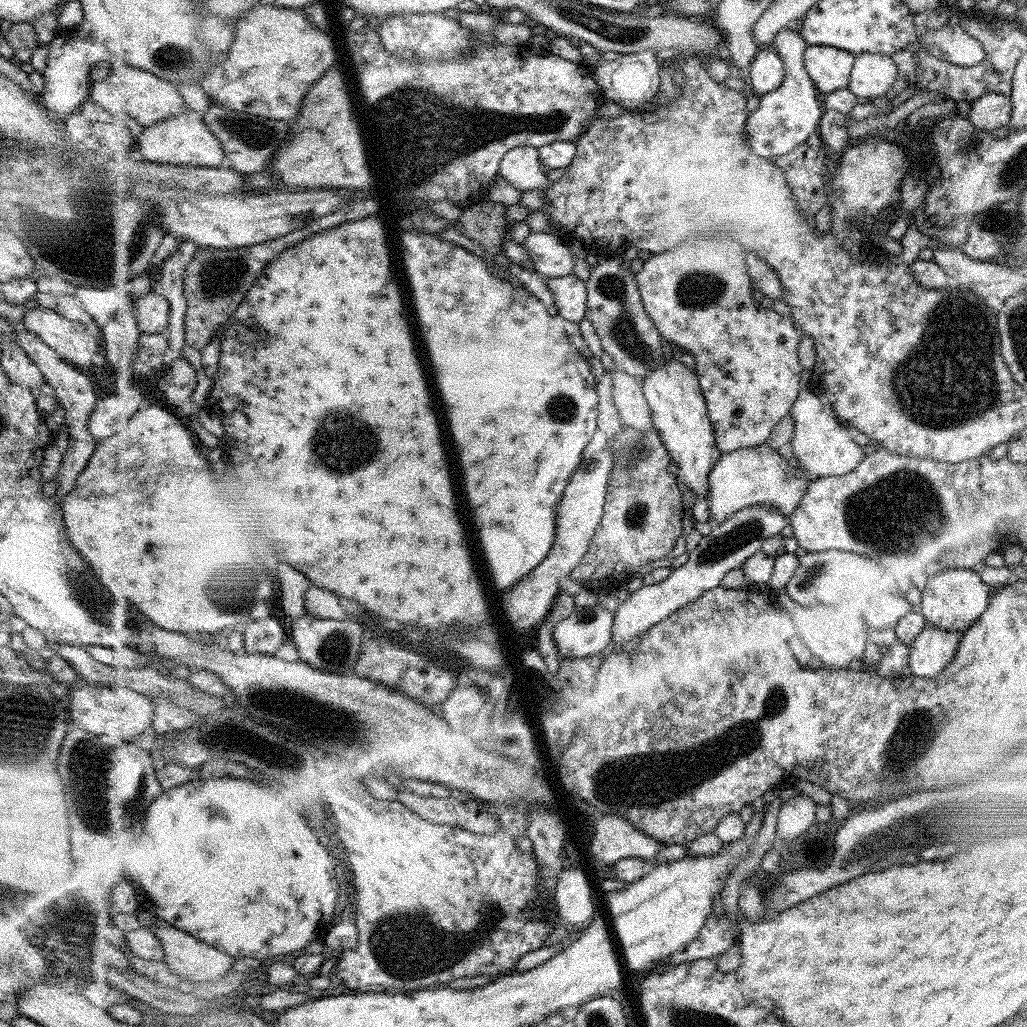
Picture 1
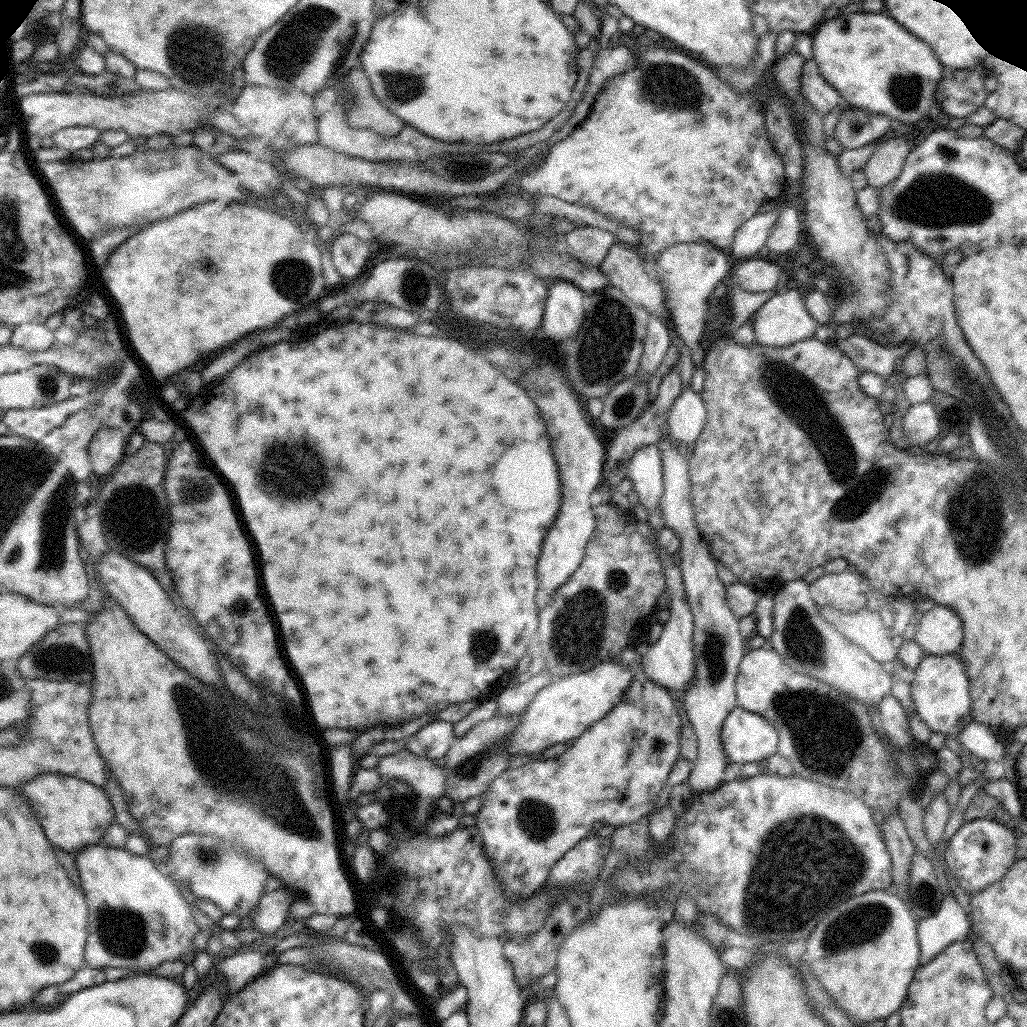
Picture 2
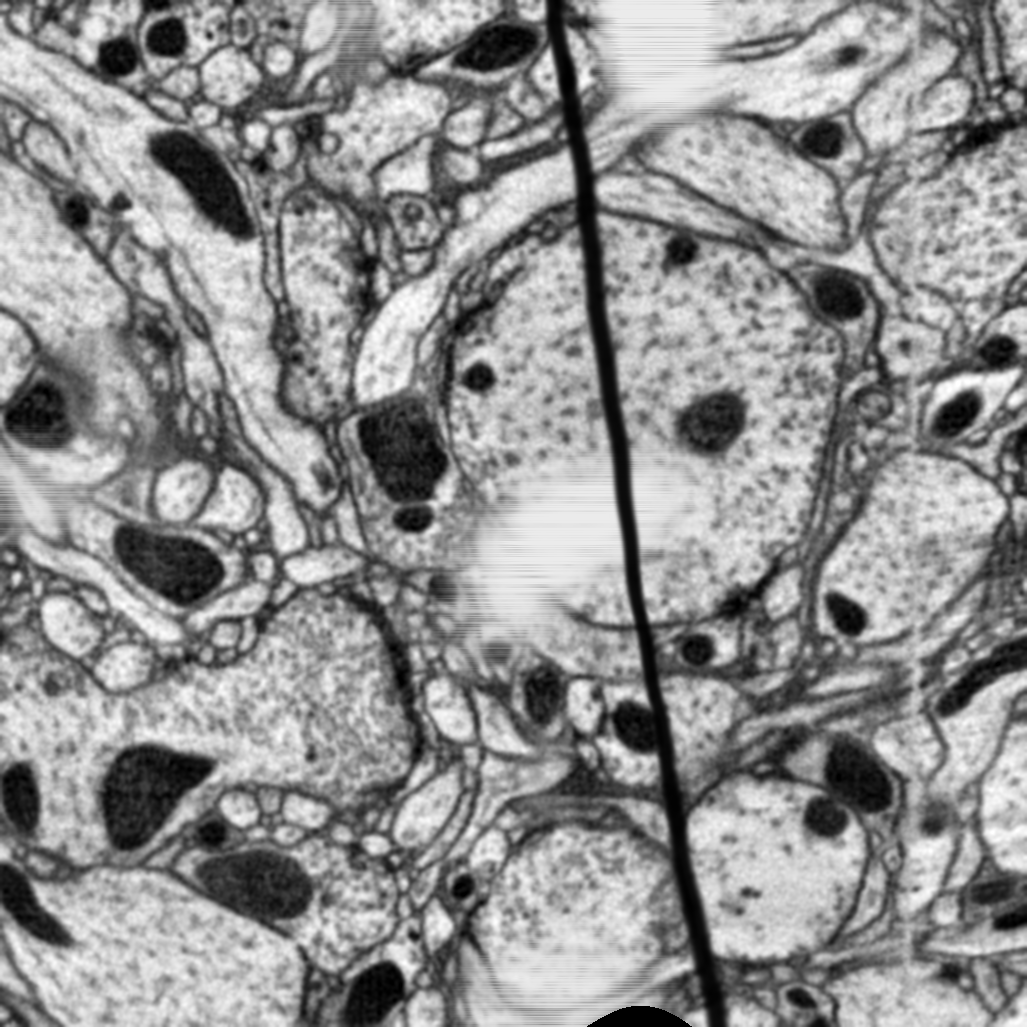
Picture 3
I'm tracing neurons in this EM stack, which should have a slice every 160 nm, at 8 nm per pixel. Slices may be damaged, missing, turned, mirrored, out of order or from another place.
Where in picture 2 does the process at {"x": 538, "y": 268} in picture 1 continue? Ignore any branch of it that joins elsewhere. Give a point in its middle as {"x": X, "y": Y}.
{"x": 425, "y": 776}

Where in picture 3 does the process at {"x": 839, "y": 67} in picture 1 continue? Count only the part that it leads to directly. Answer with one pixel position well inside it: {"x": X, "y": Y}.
{"x": 230, "y": 77}

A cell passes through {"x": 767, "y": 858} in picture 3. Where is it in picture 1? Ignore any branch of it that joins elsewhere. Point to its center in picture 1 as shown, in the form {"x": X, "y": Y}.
{"x": 217, "y": 859}

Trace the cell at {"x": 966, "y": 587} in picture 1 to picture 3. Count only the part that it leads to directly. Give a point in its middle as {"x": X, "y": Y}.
{"x": 67, "y": 624}

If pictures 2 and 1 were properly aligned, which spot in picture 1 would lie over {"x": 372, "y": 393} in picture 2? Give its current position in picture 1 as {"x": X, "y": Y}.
{"x": 363, "y": 536}

